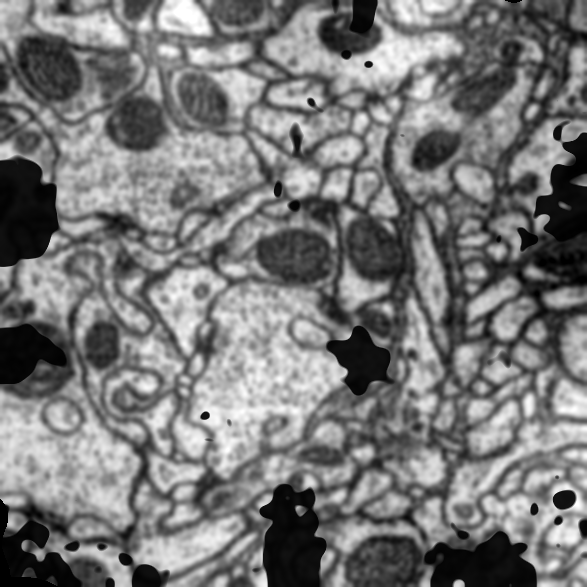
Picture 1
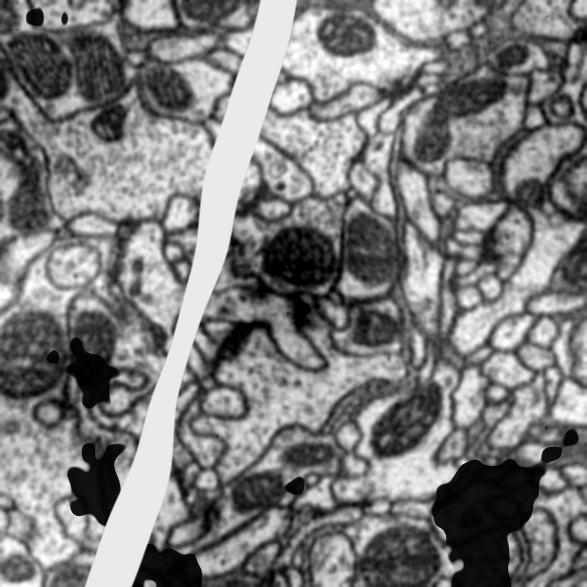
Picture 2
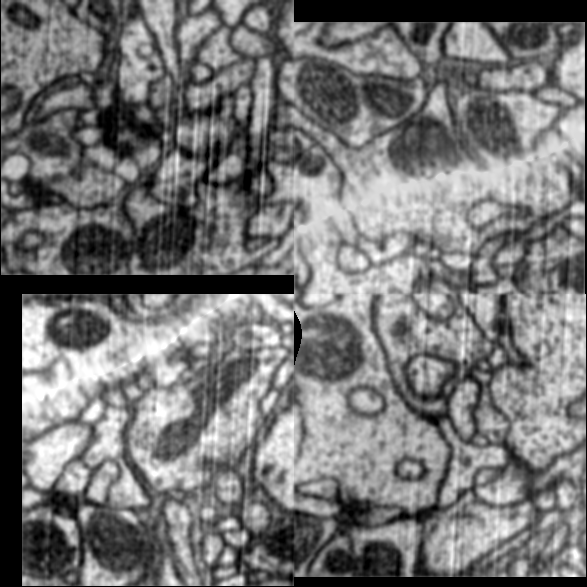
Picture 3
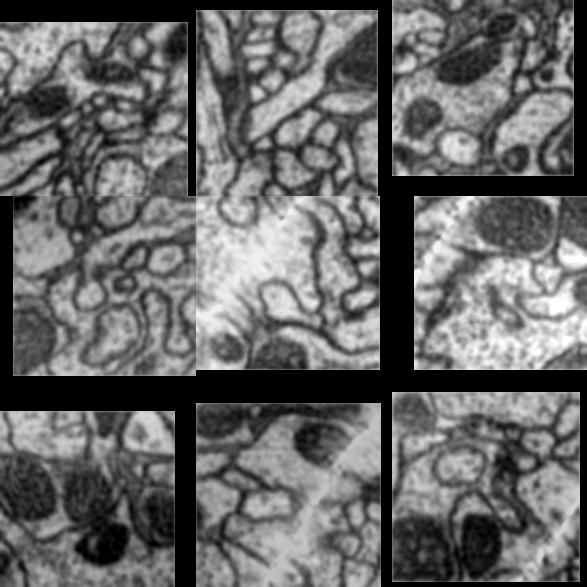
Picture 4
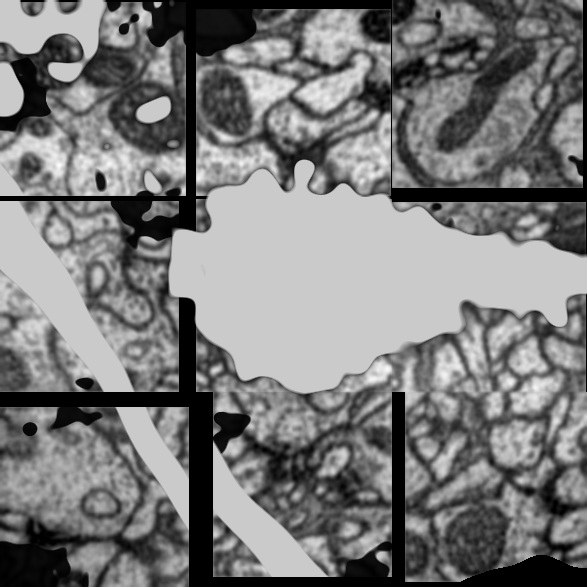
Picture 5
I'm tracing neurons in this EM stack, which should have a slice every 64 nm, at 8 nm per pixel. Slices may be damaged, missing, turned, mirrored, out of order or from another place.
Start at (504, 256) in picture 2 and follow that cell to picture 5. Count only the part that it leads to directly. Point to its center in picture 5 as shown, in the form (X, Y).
(550, 207)

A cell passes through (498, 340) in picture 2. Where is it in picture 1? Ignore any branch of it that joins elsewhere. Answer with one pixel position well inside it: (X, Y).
(507, 323)

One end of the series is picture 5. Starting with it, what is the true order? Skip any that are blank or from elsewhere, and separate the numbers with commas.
5, 3, 1, 4, 2

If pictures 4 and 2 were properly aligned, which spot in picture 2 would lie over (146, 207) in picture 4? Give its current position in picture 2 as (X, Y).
(536, 433)

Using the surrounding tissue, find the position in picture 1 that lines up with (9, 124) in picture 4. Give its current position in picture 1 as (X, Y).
(207, 502)

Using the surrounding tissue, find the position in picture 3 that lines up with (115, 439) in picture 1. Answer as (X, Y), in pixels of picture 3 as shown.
(415, 425)

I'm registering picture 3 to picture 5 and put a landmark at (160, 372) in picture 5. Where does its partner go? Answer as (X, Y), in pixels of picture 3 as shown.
(462, 364)

